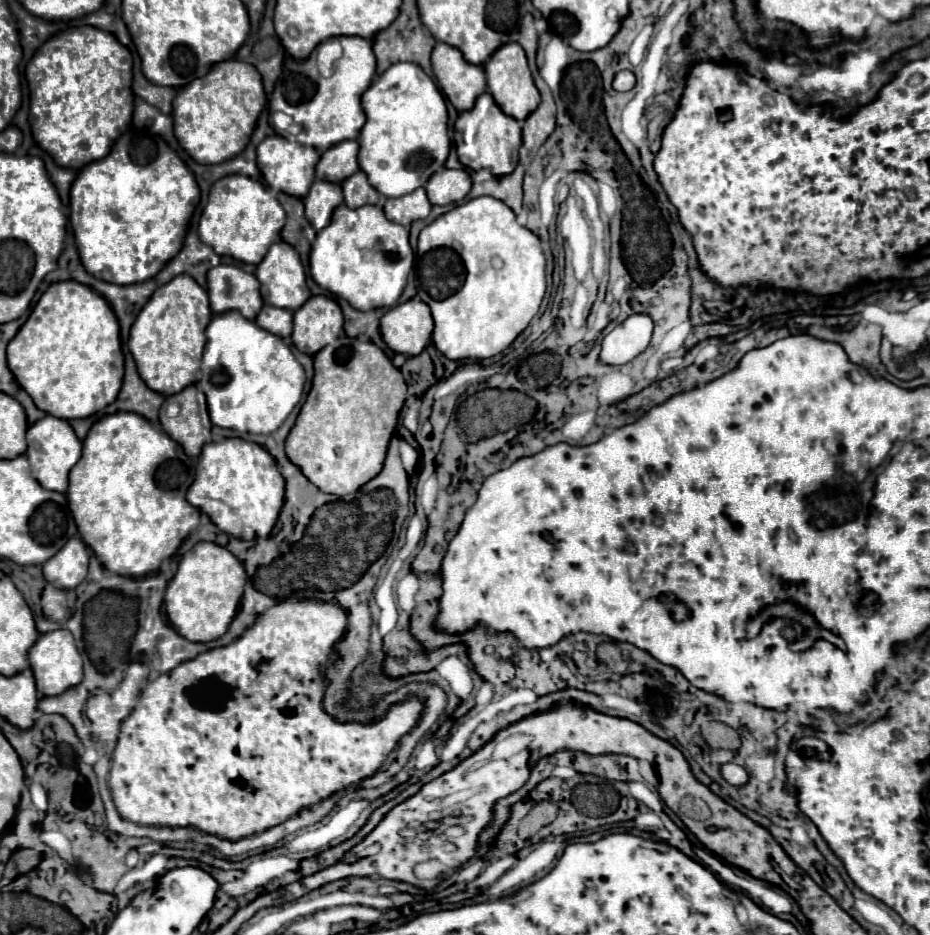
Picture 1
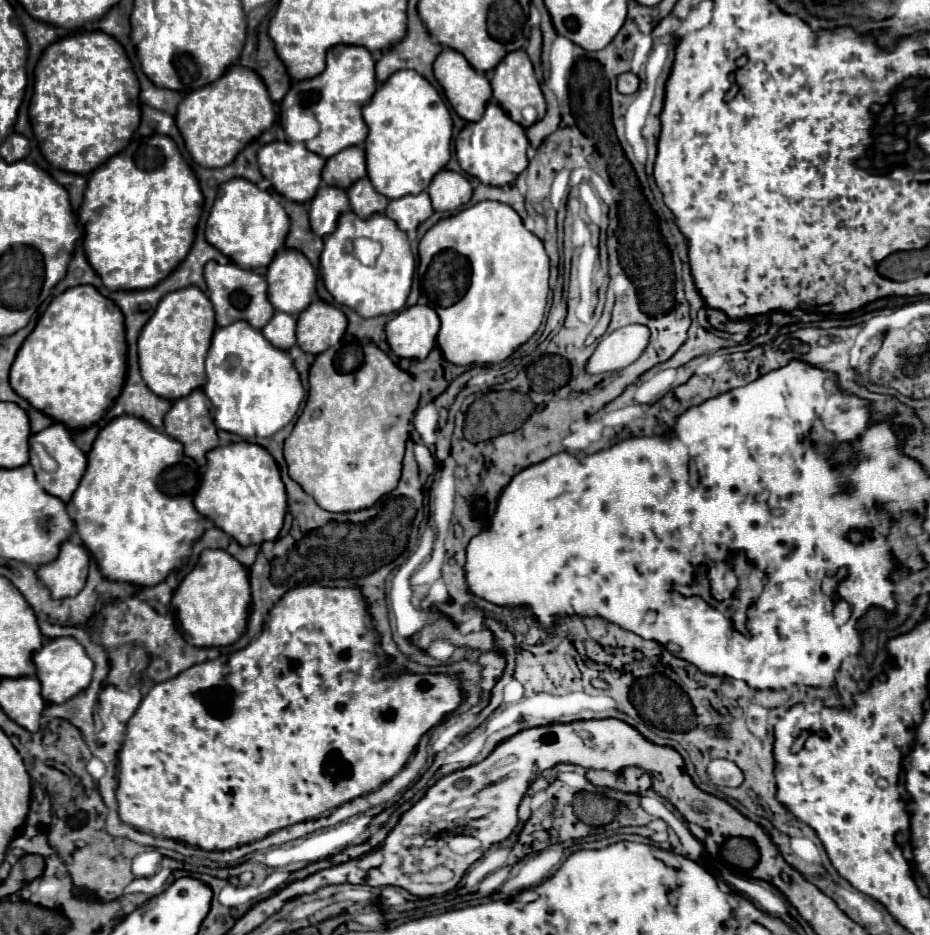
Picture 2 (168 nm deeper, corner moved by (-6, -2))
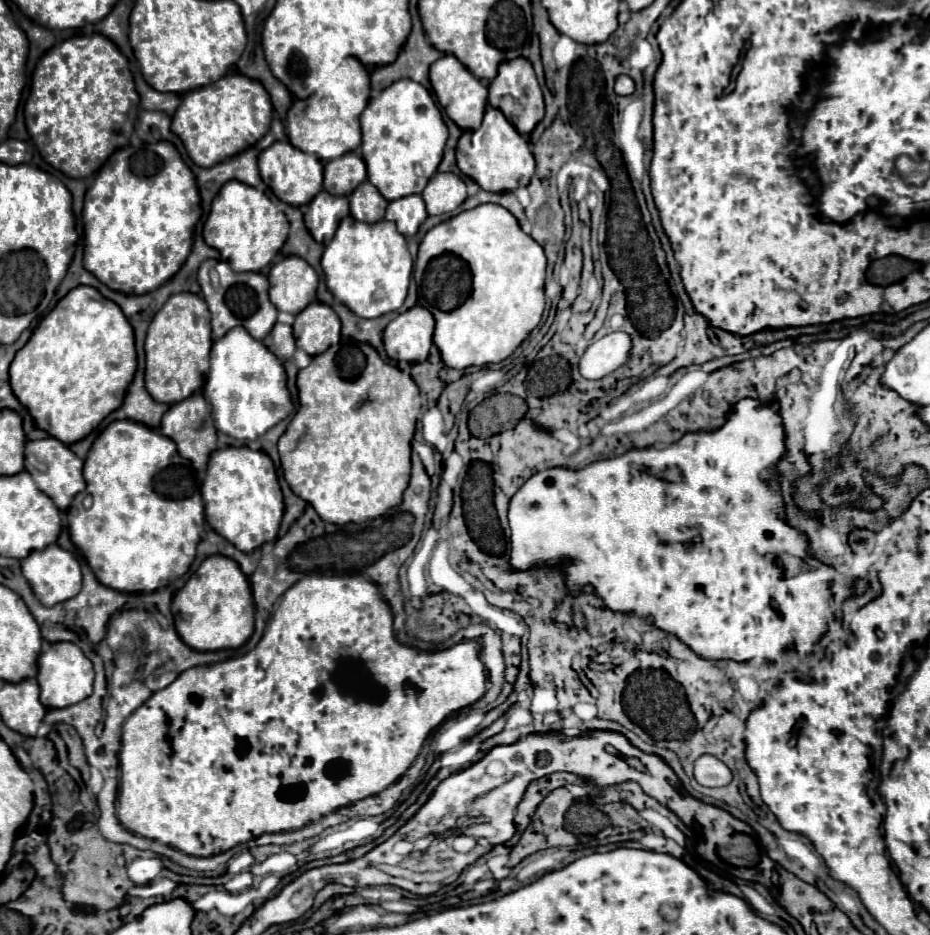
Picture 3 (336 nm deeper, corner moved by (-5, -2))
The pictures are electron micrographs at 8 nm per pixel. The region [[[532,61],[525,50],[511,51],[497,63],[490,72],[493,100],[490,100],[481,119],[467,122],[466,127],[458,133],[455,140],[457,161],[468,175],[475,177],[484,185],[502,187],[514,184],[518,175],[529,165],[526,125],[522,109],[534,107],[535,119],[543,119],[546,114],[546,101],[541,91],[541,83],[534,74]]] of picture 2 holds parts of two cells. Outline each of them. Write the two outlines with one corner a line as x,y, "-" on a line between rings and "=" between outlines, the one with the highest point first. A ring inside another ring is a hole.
525,50
511,51
501,59
500,63
497,63
497,67
489,74
493,100
498,102
502,110
508,114
509,119
519,123
521,126
526,126
529,123
529,121
524,121
524,117
522,117
522,109
528,107
528,105
536,109
538,114
535,116
535,119
543,119
544,114
546,114
546,101
541,91
541,83
534,74
532,64
=
490,100
481,119
467,122
455,140
457,161
468,175
475,177
484,185
502,187
514,184
518,175
529,165
527,149
529,147
526,126
509,119
495,100

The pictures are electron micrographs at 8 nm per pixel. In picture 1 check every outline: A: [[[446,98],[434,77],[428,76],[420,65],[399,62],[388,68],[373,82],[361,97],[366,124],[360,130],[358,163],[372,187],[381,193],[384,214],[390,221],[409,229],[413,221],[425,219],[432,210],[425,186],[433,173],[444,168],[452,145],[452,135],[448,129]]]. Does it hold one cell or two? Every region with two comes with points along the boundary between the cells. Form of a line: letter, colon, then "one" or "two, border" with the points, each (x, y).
A: two, border (424, 186), (418, 186), (412, 192), (407, 192), (397, 197), (385, 197), (383, 199)

